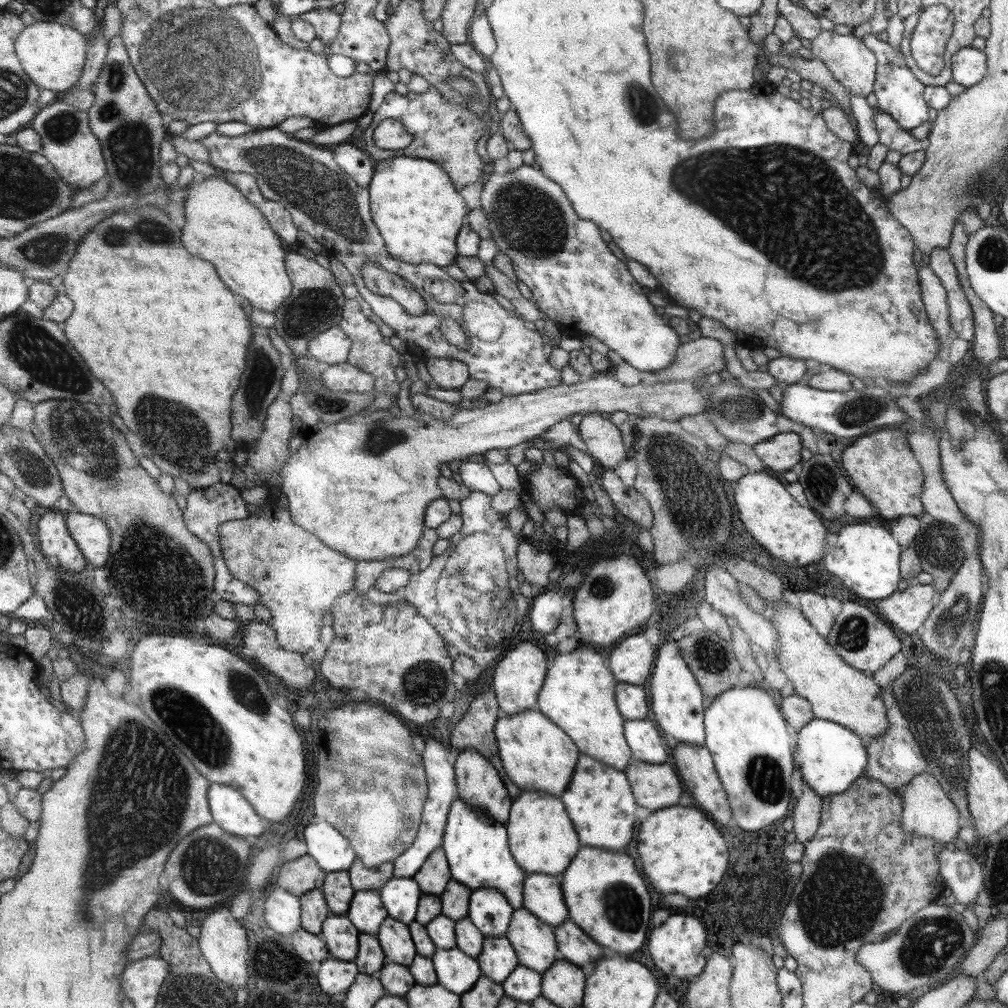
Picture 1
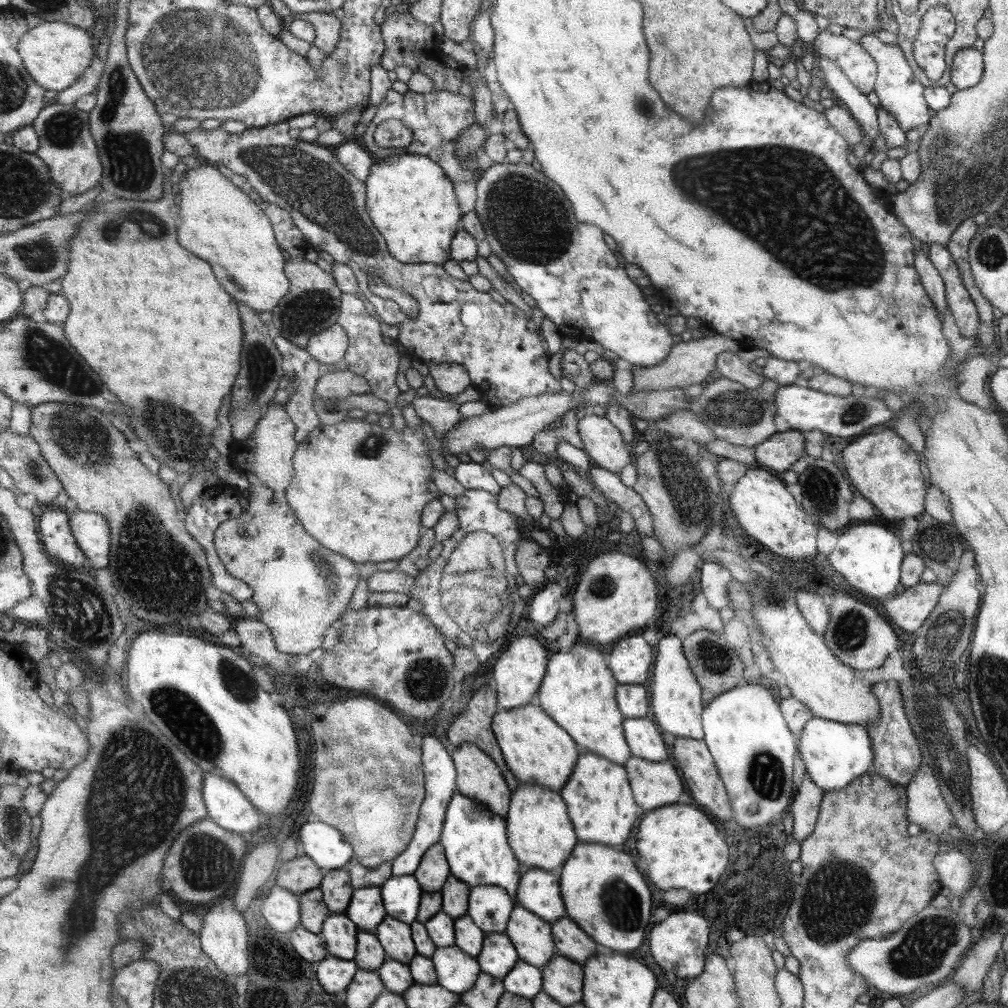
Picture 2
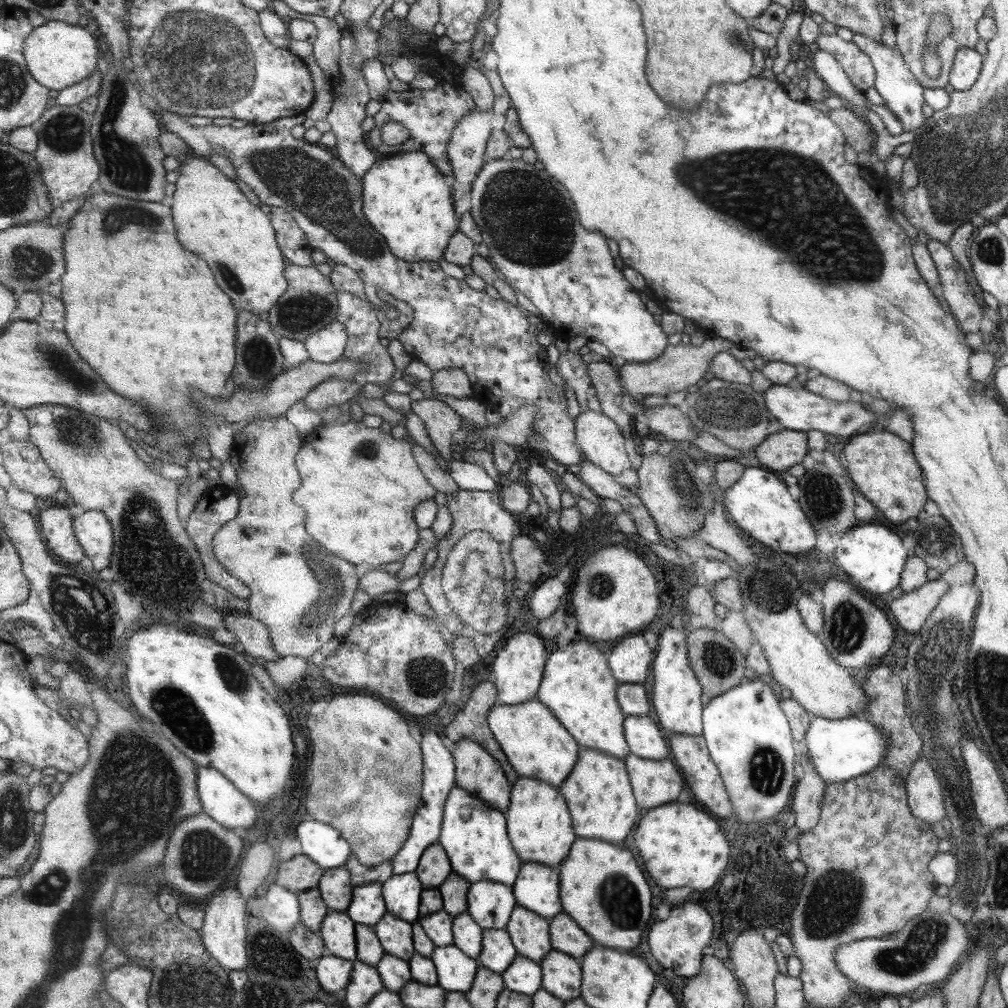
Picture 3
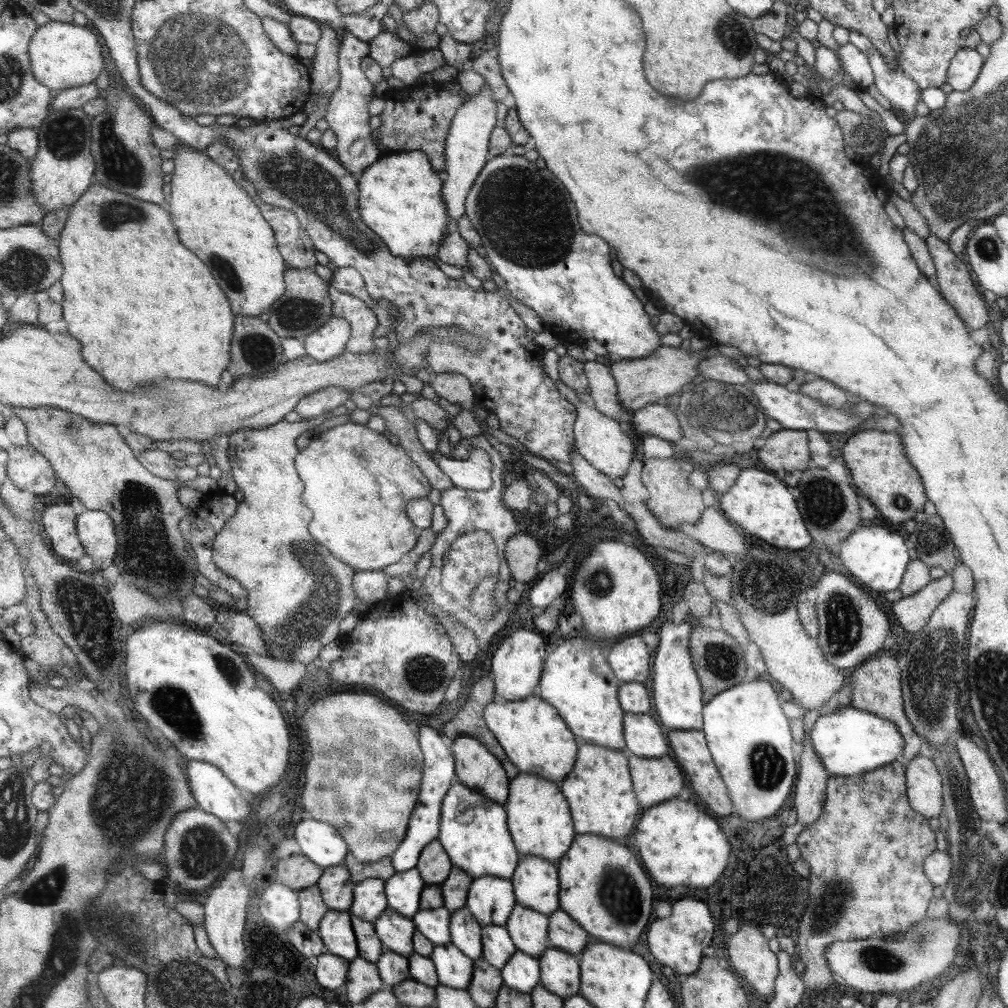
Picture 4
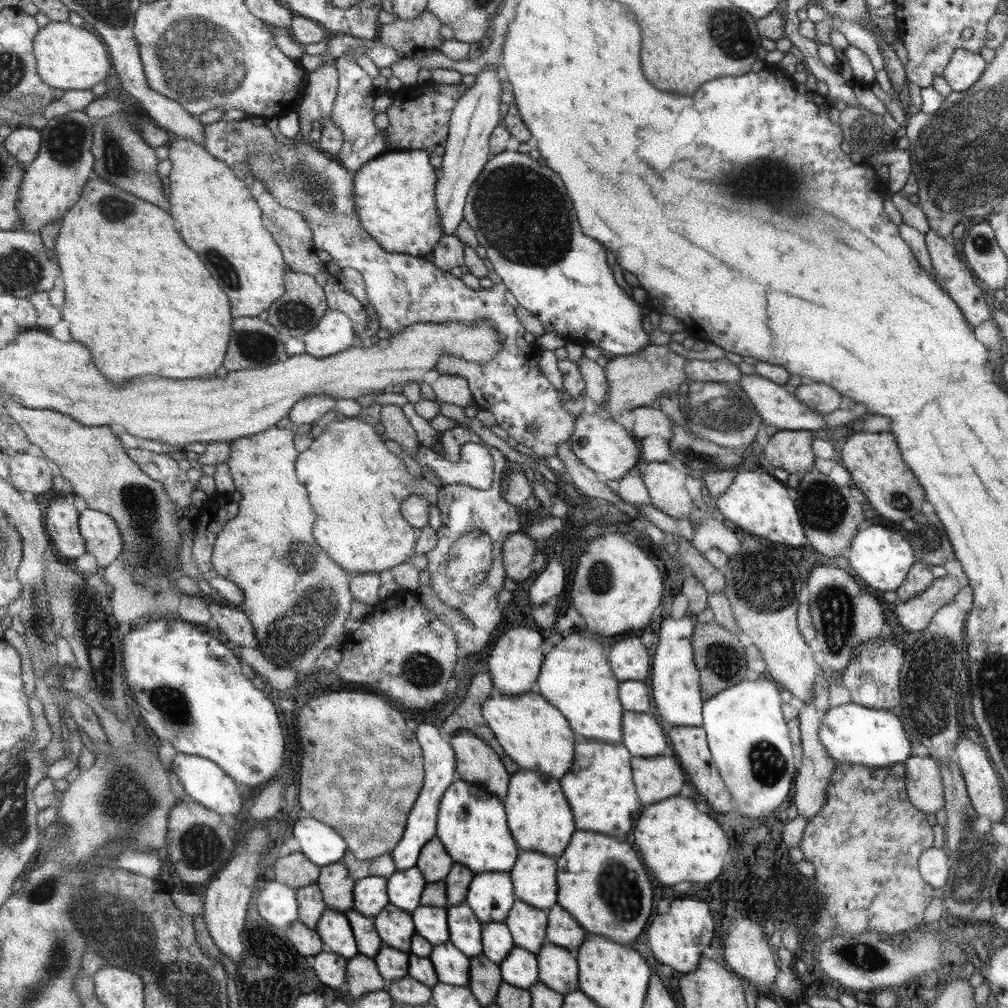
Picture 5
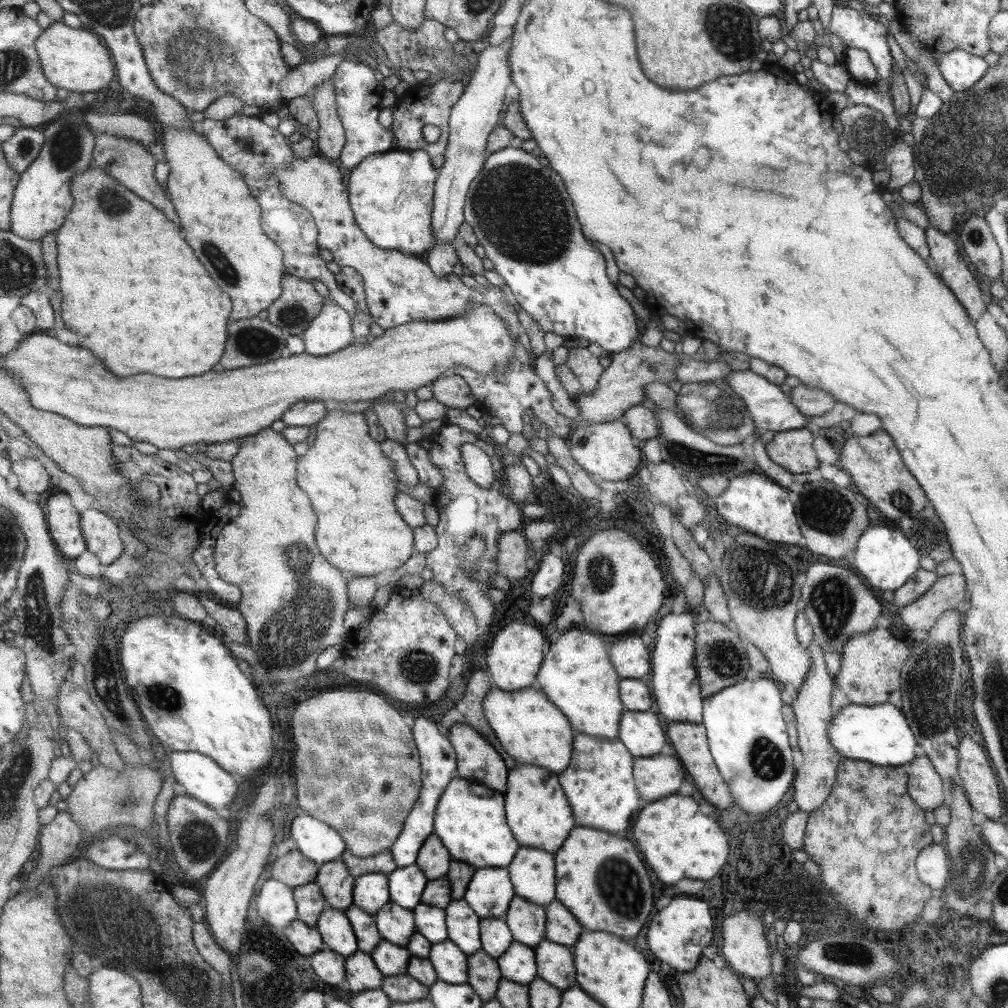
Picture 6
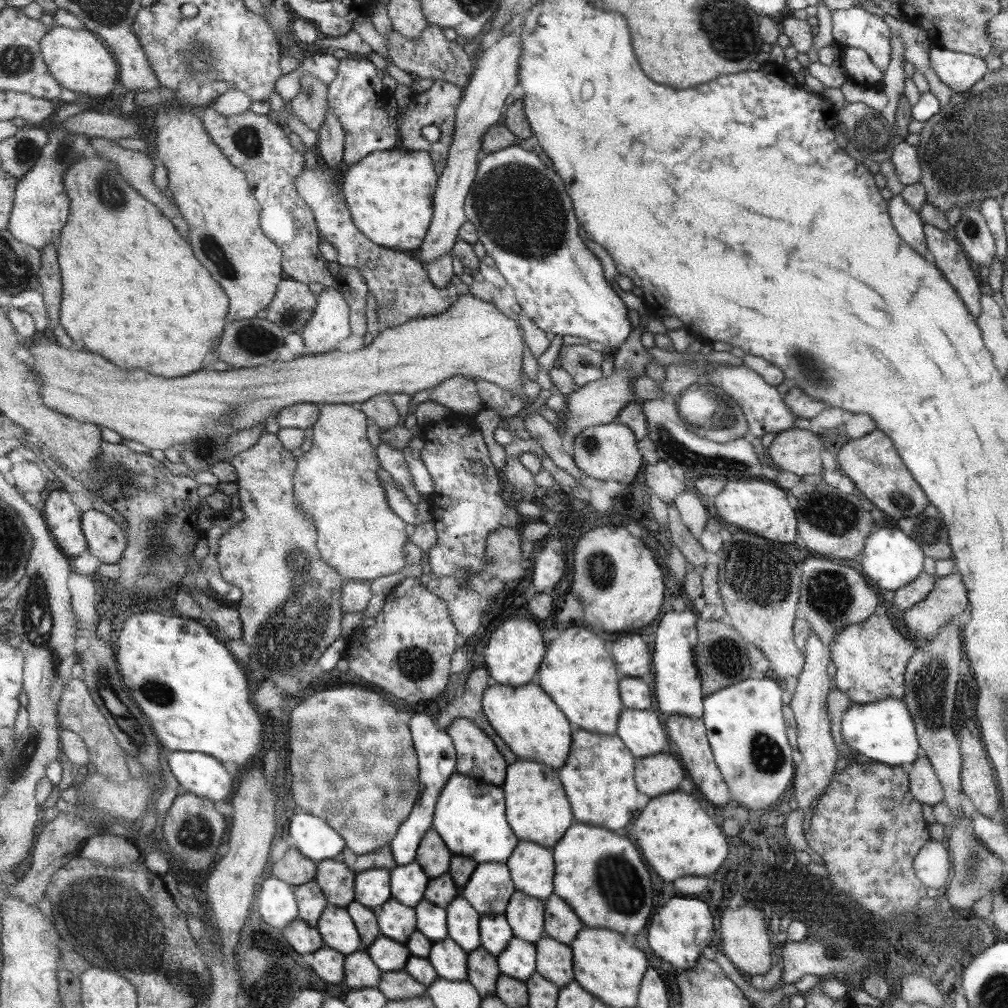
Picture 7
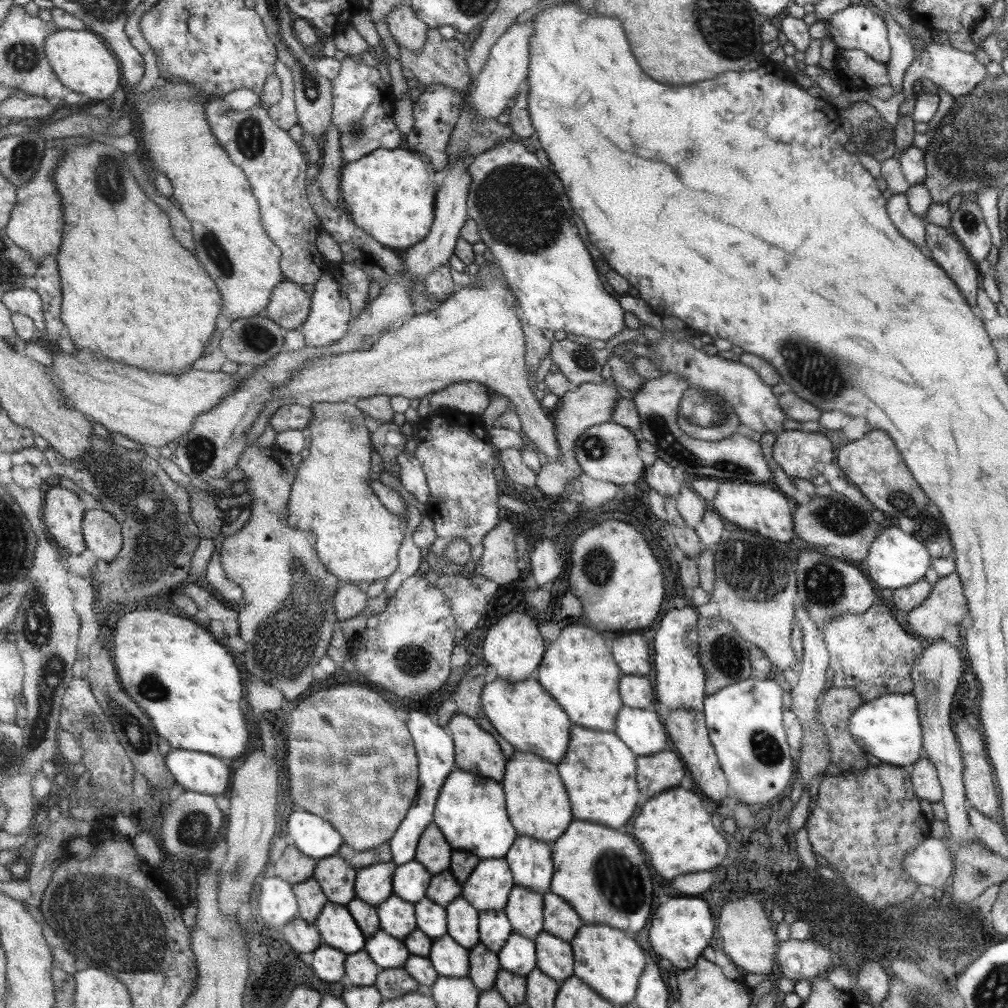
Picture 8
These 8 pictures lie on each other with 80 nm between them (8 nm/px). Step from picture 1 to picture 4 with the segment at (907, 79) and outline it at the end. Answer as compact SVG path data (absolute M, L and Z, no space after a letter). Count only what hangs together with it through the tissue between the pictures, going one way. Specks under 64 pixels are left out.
M857 31L848 32L848 42L855 45L855 48L862 50L869 58L870 67L874 73L874 85L892 104L894 111L907 123L915 118L915 104L920 100L920 88L907 80L900 70L896 60L896 68L888 68L879 54L879 51L869 42L867 37Z

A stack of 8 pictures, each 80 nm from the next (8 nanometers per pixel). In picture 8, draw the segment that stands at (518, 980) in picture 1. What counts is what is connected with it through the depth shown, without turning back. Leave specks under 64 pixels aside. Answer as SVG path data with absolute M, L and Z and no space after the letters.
M515 933L507 944L498 950L498 961L501 968L521 976L527 976L537 968L537 949L534 940Z

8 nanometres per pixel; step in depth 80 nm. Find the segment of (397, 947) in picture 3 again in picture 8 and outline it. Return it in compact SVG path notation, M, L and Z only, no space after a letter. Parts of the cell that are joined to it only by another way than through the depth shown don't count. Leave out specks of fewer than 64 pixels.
M393 894L377 907L382 924L381 930L391 933L395 938L404 941L418 929L416 904L407 902L402 896Z

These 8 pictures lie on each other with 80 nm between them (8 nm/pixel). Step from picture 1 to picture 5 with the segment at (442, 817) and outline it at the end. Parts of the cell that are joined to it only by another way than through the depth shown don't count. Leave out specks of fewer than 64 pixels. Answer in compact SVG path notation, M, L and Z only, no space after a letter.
M421 724L421 726L418 725L415 732L418 734L419 743L424 750L426 782L419 795L419 800L410 812L403 838L391 852L398 870L402 871L417 867L423 847L437 836L438 814L443 795L458 777L458 756L450 740L442 735L440 728L433 724Z

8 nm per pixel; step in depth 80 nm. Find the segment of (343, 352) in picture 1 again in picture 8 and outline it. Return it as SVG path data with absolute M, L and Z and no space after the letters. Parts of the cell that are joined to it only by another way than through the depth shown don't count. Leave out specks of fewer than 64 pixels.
M330 272L323 275L314 285L311 295L311 314L299 328L305 335L306 344L312 347L326 347L337 343L350 330L353 314L348 296Z

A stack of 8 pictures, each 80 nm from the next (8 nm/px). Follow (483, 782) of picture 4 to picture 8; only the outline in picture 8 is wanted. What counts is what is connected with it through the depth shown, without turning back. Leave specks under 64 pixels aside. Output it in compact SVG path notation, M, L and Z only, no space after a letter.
M456 714L448 729L456 745L457 768L500 782L505 758L490 732L466 714Z

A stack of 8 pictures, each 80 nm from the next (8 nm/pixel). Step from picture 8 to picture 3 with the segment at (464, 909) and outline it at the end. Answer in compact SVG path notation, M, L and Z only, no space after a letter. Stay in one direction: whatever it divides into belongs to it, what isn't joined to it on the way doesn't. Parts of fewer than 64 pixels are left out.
M467 910L463 914L454 917L454 945L463 949L467 956L479 961L483 952L484 929Z

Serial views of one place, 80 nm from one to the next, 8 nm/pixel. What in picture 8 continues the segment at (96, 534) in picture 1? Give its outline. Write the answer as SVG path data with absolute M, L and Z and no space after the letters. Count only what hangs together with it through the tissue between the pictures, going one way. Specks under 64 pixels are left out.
M103 509L86 511L84 536L88 549L105 563L112 563L124 547L121 524Z

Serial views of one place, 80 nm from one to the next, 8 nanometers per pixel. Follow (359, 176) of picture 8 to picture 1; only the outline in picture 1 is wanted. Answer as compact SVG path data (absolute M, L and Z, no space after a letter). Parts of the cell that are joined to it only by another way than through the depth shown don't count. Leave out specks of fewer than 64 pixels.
M405 156L374 161L374 166L375 174L369 186L372 216L386 240L390 254L396 260L409 265L430 263L447 268L451 264L456 264L455 260L460 256L457 248L458 236L471 210L454 182L451 181L446 169L431 160Z

